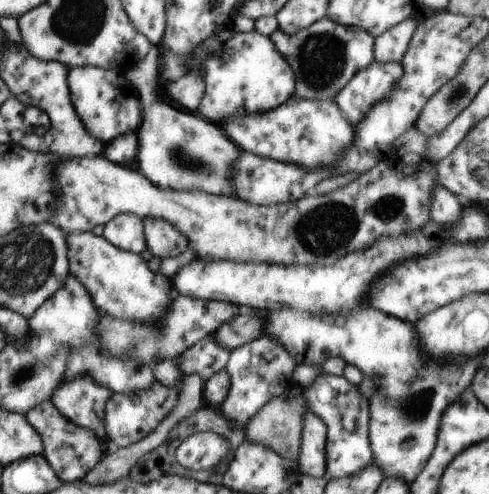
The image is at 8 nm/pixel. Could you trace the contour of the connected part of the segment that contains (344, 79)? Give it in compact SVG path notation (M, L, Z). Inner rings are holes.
M327 16L296 34L288 35L278 28L269 37L292 67L296 81L294 96L298 99L332 101L357 72L375 60L375 39L370 33L358 27L344 27Z

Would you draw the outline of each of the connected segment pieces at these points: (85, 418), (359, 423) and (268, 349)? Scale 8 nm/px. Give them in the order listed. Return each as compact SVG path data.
M90 375L66 379L52 391L50 401L59 412L85 429L92 429L108 448L109 438L105 434L105 406L113 392L103 387Z
M324 372L318 375L304 392L311 411L327 426L326 478L350 476L368 466L373 461L369 439L370 403L361 395L359 386L352 384L344 375L337 376Z
M258 338L250 344L234 349L229 356L226 371L231 375L230 394L224 399L219 411L230 423L244 427L251 422L255 414L276 395L282 394L291 384L295 360L288 352L270 338Z

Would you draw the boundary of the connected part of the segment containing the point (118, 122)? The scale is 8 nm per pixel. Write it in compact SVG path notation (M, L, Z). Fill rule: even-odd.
M88 65L71 68L70 78L67 81L70 85L72 106L79 119L83 121L84 128L87 128L92 136L98 140L104 140L104 144L107 144L110 140L139 129L140 123L143 122L142 112L140 112L142 97L140 92L126 79L124 73Z

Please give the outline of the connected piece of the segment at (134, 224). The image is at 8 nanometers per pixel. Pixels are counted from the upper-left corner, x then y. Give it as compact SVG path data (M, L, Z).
M135 213L115 216L104 225L103 235L119 249L132 251L139 255L147 248L143 218L136 216Z

